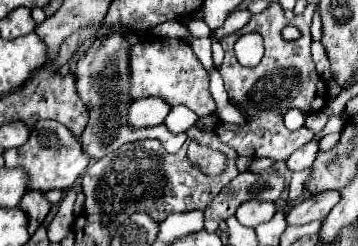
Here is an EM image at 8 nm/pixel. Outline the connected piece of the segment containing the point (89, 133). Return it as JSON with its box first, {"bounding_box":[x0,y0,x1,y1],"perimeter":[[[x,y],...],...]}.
{"bounding_box":[76,32,188,160],"perimeter":[[[112,32],[104,40],[94,40],[94,44],[86,52],[86,56],[78,60],[76,90],[78,90],[78,96],[82,98],[82,102],[86,104],[86,108],[90,108],[88,110],[90,120],[82,134],[82,148],[94,160],[100,160],[100,158],[112,154],[122,144],[144,140],[144,138],[160,140],[164,144],[164,148],[174,154],[182,148],[182,144],[188,138],[186,134],[162,132],[162,126],[140,128],[140,130],[128,128],[126,112],[128,112],[128,106],[132,100],[130,100],[130,96],[126,96],[126,48],[130,48],[130,44],[124,38],[120,38],[118,32]]]}

